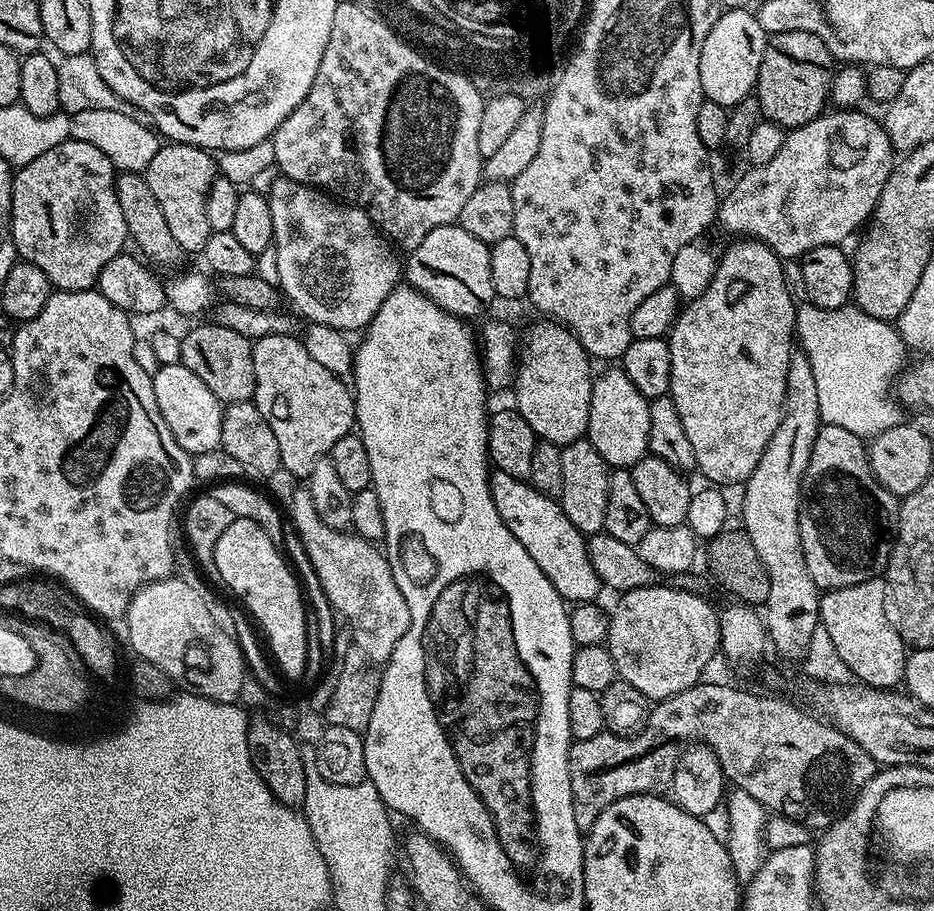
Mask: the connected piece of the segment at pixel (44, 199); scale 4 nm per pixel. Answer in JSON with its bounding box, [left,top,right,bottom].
[12,138,130,289]

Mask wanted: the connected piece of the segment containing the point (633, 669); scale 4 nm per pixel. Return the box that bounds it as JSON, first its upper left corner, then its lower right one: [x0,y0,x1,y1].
[606,583,720,702]

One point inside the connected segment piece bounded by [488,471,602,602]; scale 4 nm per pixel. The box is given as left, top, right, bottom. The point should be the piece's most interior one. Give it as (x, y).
(560, 549)

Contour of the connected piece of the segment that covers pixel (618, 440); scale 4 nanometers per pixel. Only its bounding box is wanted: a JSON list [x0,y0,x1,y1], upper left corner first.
[586,366,650,470]

